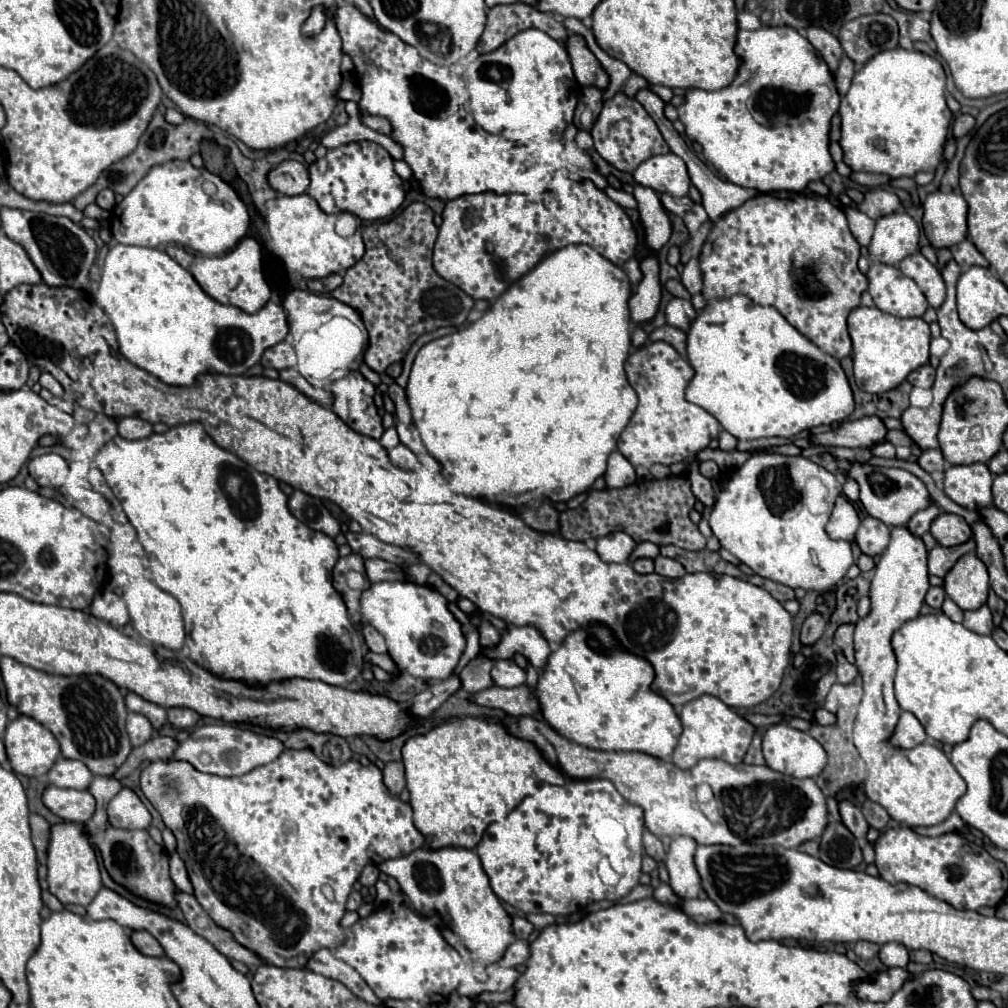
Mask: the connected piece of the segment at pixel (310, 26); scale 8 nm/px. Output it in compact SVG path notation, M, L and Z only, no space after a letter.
M315 7L315 9L311 11L311 17L307 19L307 25L303 27L303 33L305 33L305 35L315 35L315 33L319 33L319 31L323 29L323 25L325 25L323 7Z

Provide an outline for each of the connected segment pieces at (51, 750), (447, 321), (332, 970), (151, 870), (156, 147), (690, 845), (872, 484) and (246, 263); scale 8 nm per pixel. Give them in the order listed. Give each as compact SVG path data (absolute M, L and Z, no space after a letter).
M25 715L9 723L3 741L13 771L27 777L45 775L61 753L53 733Z
M411 203L409 207L405 207L399 215L391 217L389 221L371 223L369 227L363 229L365 255L353 267L345 271L343 285L331 291L335 299L359 309L369 331L369 349L365 353L365 363L377 373L383 373L391 363L401 361L419 335L435 331L439 327L463 325L475 303L473 297L469 297L457 285L445 281L443 277L435 273L431 265L435 239L437 239L437 227L433 223L433 211L425 203Z
M319 949L315 951L309 961L307 961L307 969L319 975L325 975L329 979L341 981L347 989L351 989L359 999L371 1003L371 1005L379 1005L383 1007L383 1001L369 989L369 985L363 981L363 977L349 967L347 963L339 961L337 957L333 957L333 953L329 949Z
M101 775L93 777L93 781L89 785L89 793L97 799L97 809L95 809L93 817L83 825L83 831L89 835L91 845L95 845L97 851L101 853L103 865L115 883L123 885L133 895L137 895L145 901L173 909L177 905L175 903L177 887L169 877L167 851L161 845L157 845L147 831L137 833L137 831L127 831L127 829L115 829L107 819L107 803L111 801L111 797L115 793L119 793L119 789L121 789L121 783L113 777L101 777Z
M157 111L157 113L153 115L147 131L141 135L137 149L135 149L131 155L127 155L127 157L123 157L121 161L117 161L117 163L113 163L111 167L107 167L107 169L101 173L101 177L97 179L97 183L95 183L91 189L83 191L83 193L73 201L73 205L75 205L79 211L83 211L89 203L95 203L97 193L103 191L103 189L113 189L115 193L127 195L127 193L149 173L151 167L161 165L161 163L167 163L167 161L173 161L173 159L189 159L191 155L199 153L201 141L203 141L203 139L211 139L211 137L213 137L211 129L209 129L207 125L199 123L199 121L185 119L181 125L171 125L171 123L167 123L165 117Z
M675 837L665 857L669 885L681 899L695 899L701 891L699 873L693 863L697 843L691 837Z
M851 463L849 477L853 477L861 487L861 503L867 509L867 513L879 521L883 521L889 527L903 527L907 521L921 509L927 509L933 501L929 497L929 491L925 483L915 477L913 473L905 469L885 469L885 467L873 467L865 463Z
M253 237L241 239L241 243L225 255L217 257L197 255L189 267L189 273L195 277L195 281L209 297L213 297L223 305L235 305L245 313L259 311L271 297L271 289L263 277L261 267L261 245Z

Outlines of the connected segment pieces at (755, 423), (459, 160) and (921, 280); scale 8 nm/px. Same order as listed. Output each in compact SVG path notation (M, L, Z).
M735 295L709 303L687 331L687 355L695 369L685 397L707 409L737 439L793 437L817 425L831 425L853 413L853 393L839 361L803 337L775 307L763 307Z
M339 5L335 23L343 37L343 51L353 57L357 75L361 77L363 95L359 109L391 121L391 137L403 145L405 161L411 165L413 177L421 181L421 189L427 197L449 201L483 191L539 193L547 189L549 173L559 167L559 161L547 161L544 156L557 151L562 133L553 139L527 143L491 135L475 125L465 107L467 87L461 79L461 65L439 67L419 57L415 47L403 43L389 31L381 31L353 5Z
M919 251L905 257L897 267L921 287L921 291L925 293L925 297L933 309L939 309L943 305L945 281L941 277L939 269L933 263L929 263Z

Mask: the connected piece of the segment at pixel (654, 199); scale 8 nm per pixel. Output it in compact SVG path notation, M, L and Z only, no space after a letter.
M635 185L633 195L641 207L641 221L645 227L647 245L651 249L661 249L671 237L671 223L659 201L659 195L643 185Z

